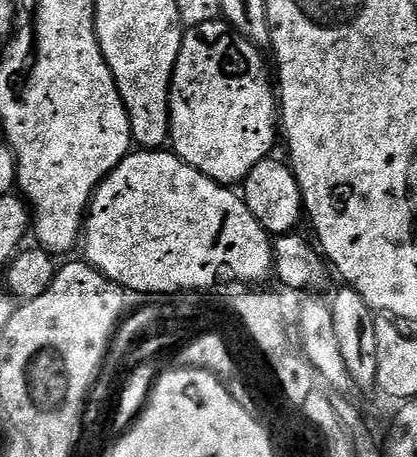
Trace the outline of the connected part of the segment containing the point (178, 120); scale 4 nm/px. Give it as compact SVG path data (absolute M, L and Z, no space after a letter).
M222 18L207 21L195 28L187 28L183 33L181 50L177 54L175 73L171 79L171 135L169 144L176 156L182 158L189 166L201 170L201 174L213 178L219 184L238 185L249 174L249 170L253 170L253 166L257 166L257 162L268 159L272 155L271 147L275 144L275 132L277 136L277 92L272 81L271 84L267 81L267 68L263 65L263 56L259 52L262 51L256 45L250 44L240 32L236 32Z

